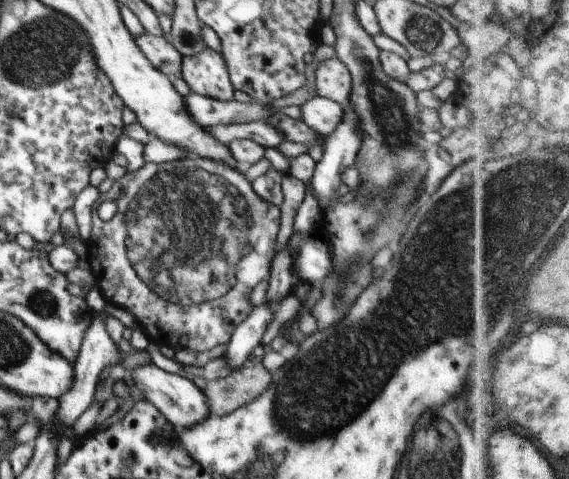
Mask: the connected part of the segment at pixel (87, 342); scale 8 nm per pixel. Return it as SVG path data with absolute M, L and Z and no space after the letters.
M101 313L96 315L86 333L84 333L84 339L82 339L82 345L80 345L80 351L78 351L78 359L74 366L74 379L70 391L66 391L64 395L58 398L58 429L60 431L66 431L68 428L72 428L78 417L92 405L94 401L94 394L96 393L96 387L101 373L107 367L114 367L114 365L121 364L127 374L131 374L134 369L138 369L140 365L154 365L152 357L147 349L136 350L135 353L124 353L120 350L119 345L116 345L110 337L108 331L106 331L106 325L104 325L104 319L102 319Z

